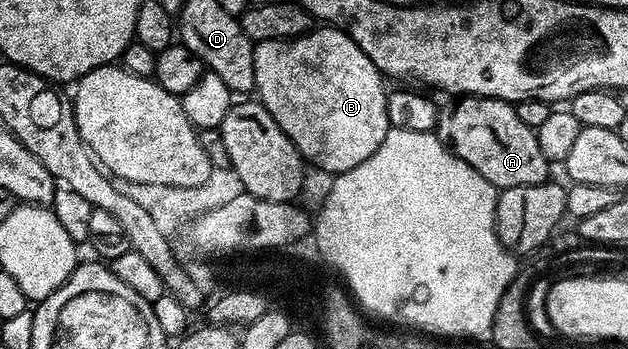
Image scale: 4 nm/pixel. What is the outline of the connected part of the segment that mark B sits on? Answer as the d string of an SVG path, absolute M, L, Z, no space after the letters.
M319 25L295 39L274 39L255 44L253 57L255 91L258 102L281 125L308 164L331 171L332 176L361 165L365 157L377 153L377 145L385 141L392 125L387 112L388 88L383 87L383 72L365 57L361 48L344 31L330 25Z

